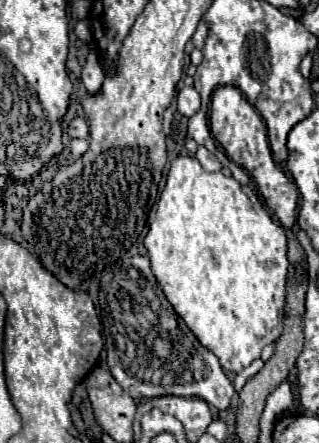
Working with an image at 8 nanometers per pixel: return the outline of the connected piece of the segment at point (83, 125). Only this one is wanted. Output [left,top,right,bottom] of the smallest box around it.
[70,116,90,140]

